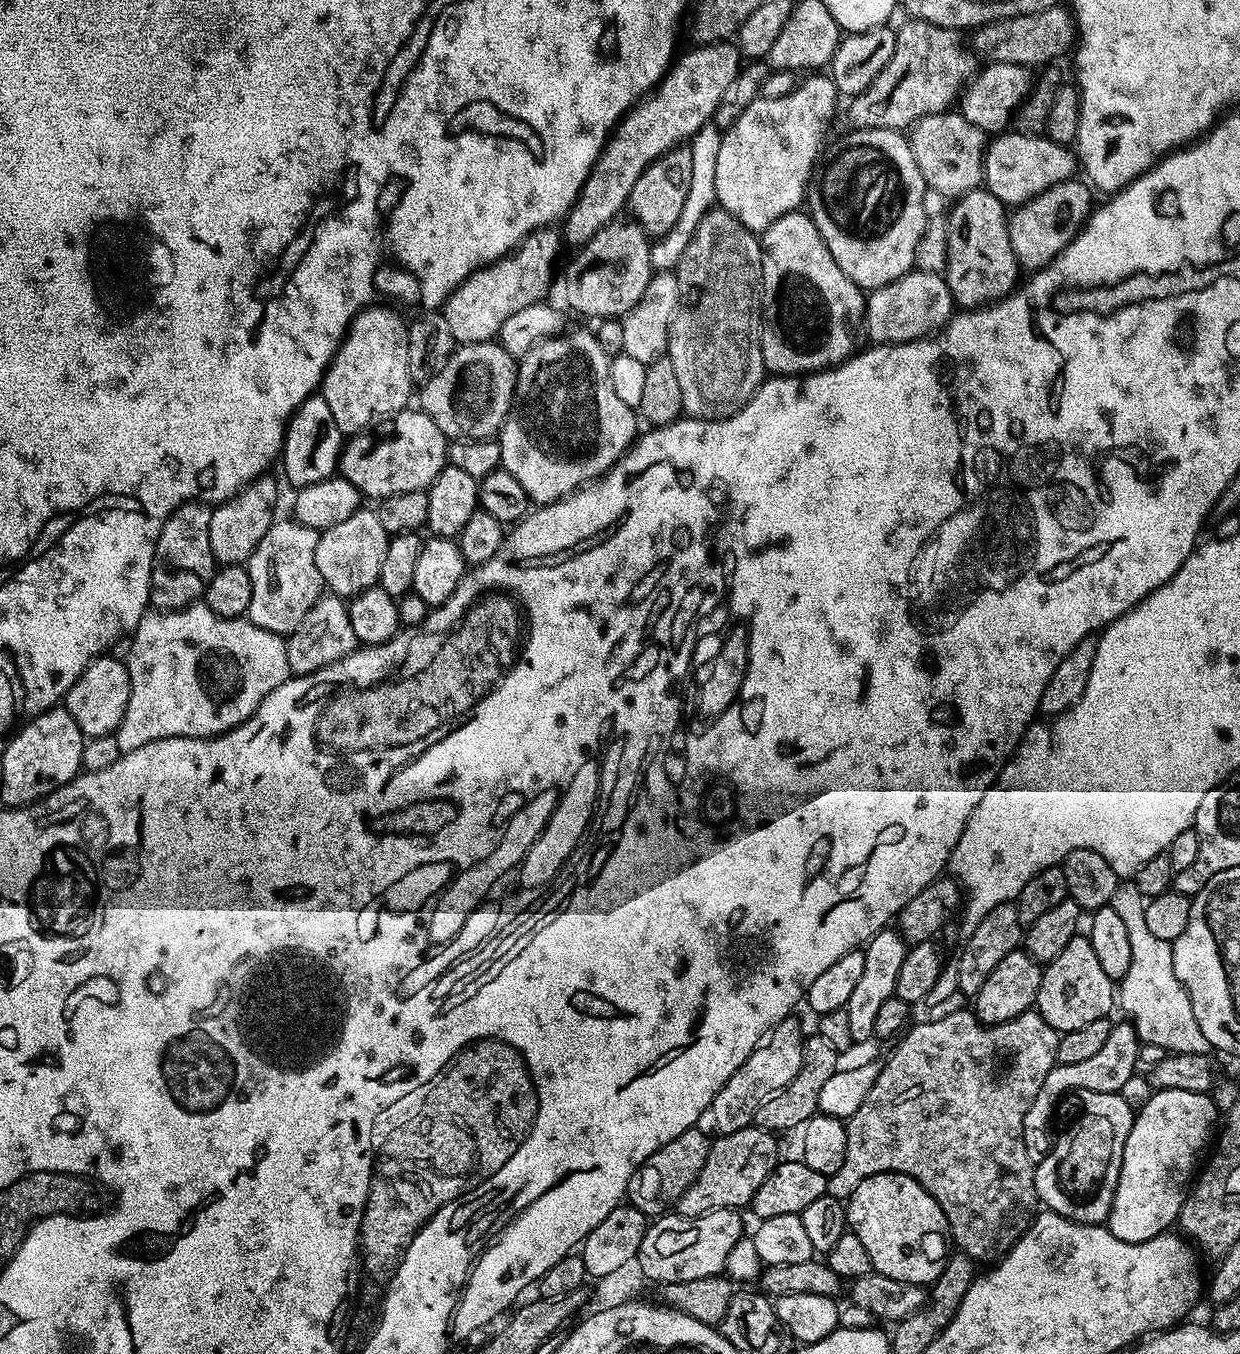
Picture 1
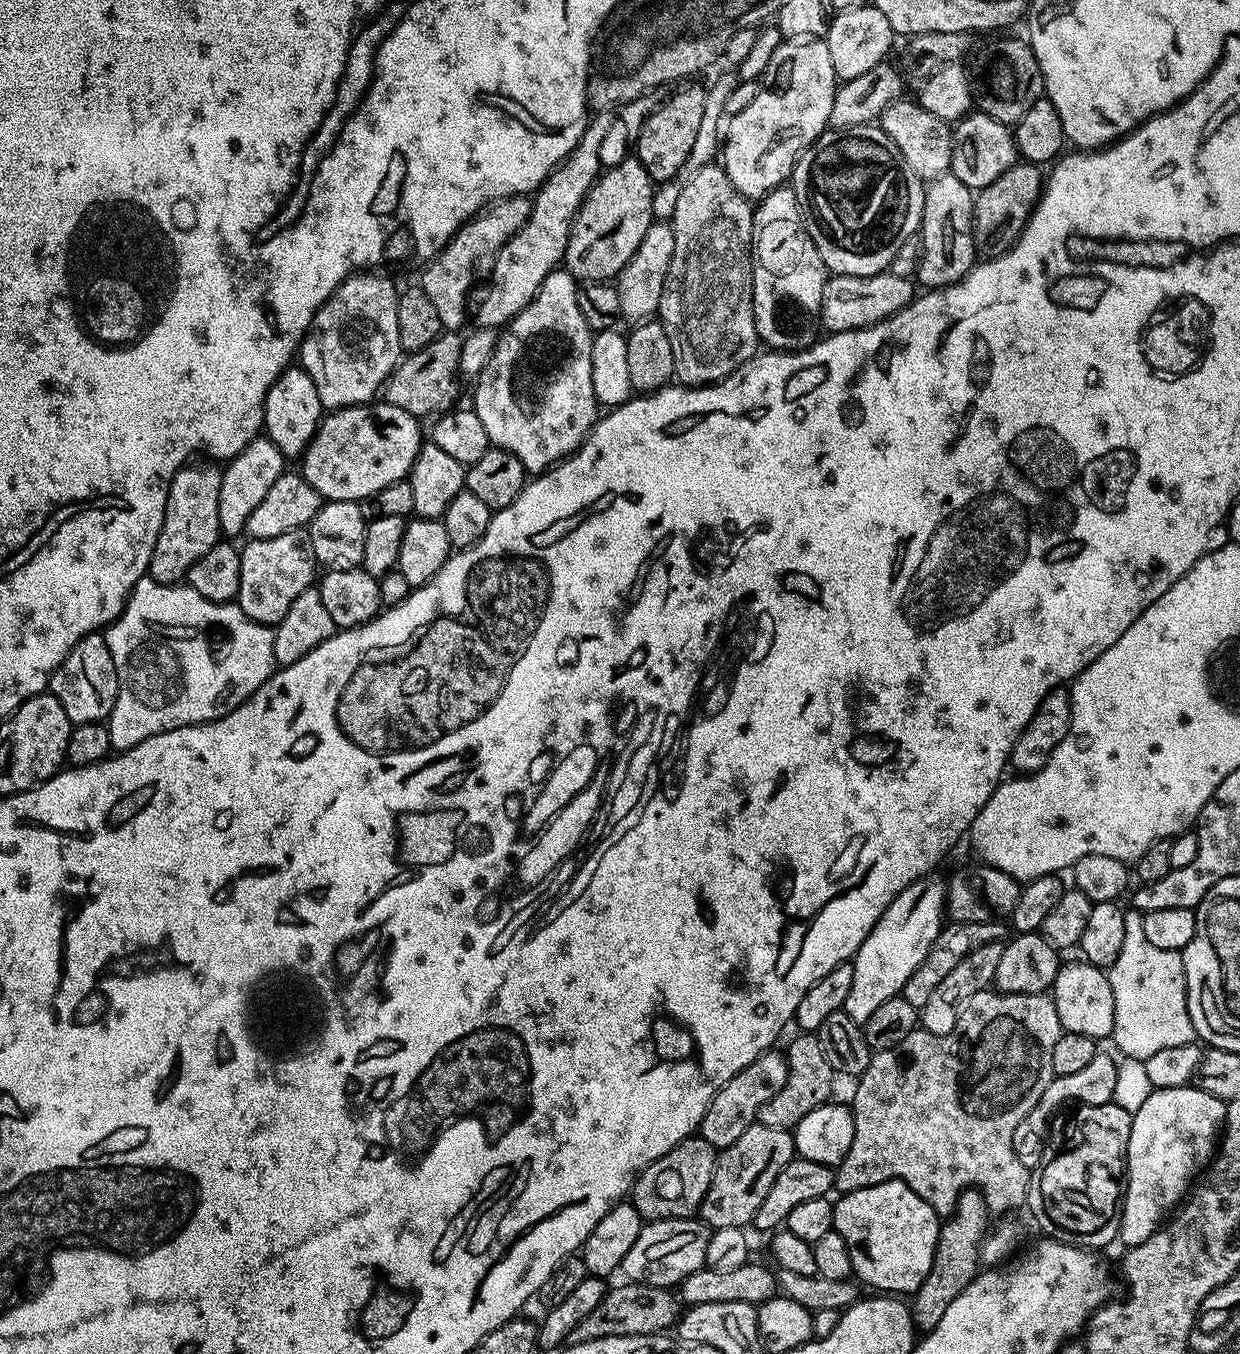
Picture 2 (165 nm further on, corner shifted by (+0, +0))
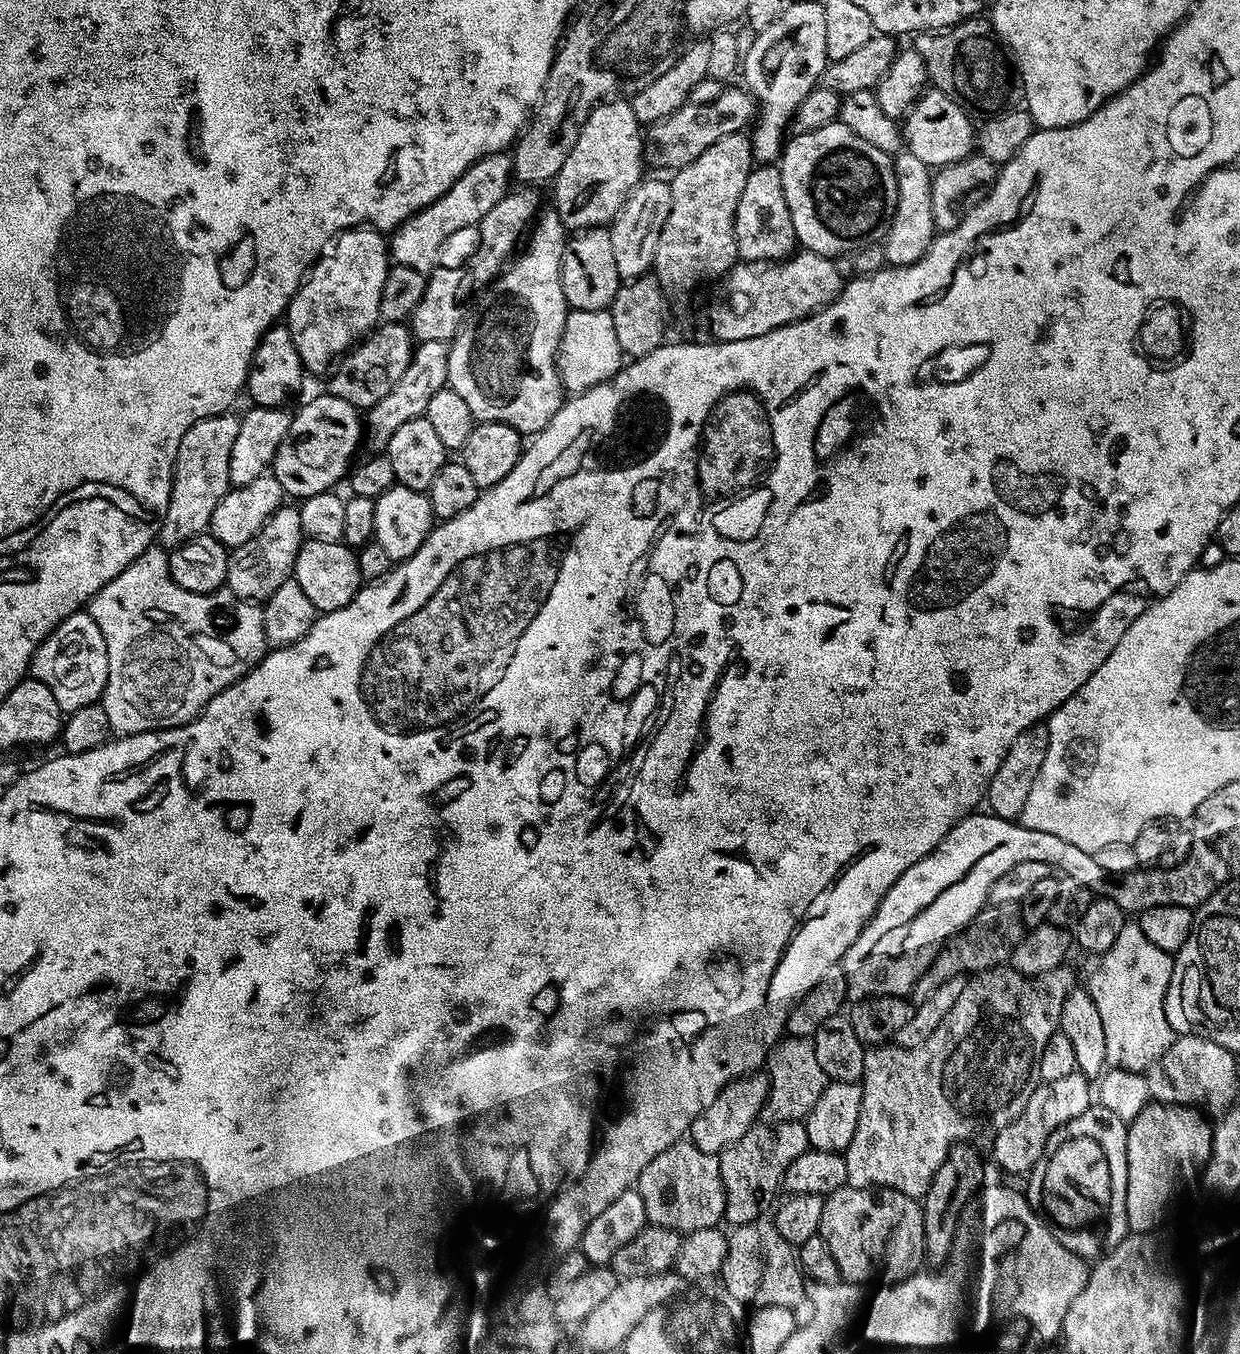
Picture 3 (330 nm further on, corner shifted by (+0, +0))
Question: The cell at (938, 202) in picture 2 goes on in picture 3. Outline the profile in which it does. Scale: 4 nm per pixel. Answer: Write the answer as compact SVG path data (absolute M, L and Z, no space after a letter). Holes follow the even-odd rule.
M907 150L895 153L894 163L898 198L892 215L892 223L888 225L886 235L882 240L882 247L885 261L893 268L901 268L918 262L918 258L922 258L922 254L928 252L928 247L937 235L937 230L934 226L934 210L930 204L933 173L928 164L914 158L914 154Z

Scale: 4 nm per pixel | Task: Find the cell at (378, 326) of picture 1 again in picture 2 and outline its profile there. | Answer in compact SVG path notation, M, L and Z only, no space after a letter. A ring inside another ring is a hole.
M361 270L347 276L345 280L333 292L329 300L316 311L316 317L312 319L312 324L308 327L308 332L304 336L303 342L300 343L298 349L298 364L303 368L306 374L310 374L310 378L314 382L314 390L318 390L318 398L321 405L325 409L335 410L337 408L355 408L357 404L367 404L377 399L378 393L383 389L384 383L388 381L388 375L394 371L396 365L402 359L402 349L400 347L400 339L398 338L398 298L400 292L396 284L388 276L379 276L376 270Z

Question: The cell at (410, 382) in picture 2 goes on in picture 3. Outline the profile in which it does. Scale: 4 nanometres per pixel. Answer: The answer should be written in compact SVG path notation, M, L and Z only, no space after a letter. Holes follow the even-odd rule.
M381 323L359 341L355 348L339 357L335 365L336 373L334 368L327 377L329 378L327 391L342 398L342 402L350 402L350 406L357 410L370 409L378 402L382 402L382 398L386 398L386 394L390 394L394 386L398 386L398 378L406 374L406 366L410 366L413 351L414 337L407 323Z

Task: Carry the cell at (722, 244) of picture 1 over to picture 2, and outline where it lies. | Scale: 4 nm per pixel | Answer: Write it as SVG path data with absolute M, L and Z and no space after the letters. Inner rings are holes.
M711 162L697 167L692 173L693 176L680 188L676 196L676 205L672 208L670 223L674 230L674 254L668 263L668 273L662 286L662 298L658 309L658 321L665 328L666 337L670 340L673 350L673 370L675 379L684 386L703 386L713 384L717 380L724 380L733 370L740 367L747 360L757 355L761 347L760 336L756 333L754 326L754 306L752 305L752 231L754 222L752 214L753 205L748 197L739 192L730 182L730 178L724 173L719 163Z

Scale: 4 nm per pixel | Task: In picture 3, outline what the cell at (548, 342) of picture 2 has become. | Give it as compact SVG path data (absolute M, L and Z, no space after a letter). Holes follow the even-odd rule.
M552 206L545 207L535 217L526 243L513 255L504 271L484 289L476 317L469 319L448 344L447 387L465 400L476 422L502 422L514 426L521 434L541 432L558 414L566 399L566 389L560 382L556 355L570 311L562 294L562 254L570 239L562 219Z

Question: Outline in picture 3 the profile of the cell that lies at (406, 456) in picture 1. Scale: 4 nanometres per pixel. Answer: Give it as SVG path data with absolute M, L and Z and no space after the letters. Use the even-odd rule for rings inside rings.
M323 395L306 401L294 412L290 430L286 430L286 438L282 438L272 459L270 475L282 486L285 497L296 496L297 501L335 489L335 484L349 475L356 451L362 448L361 413L342 398Z

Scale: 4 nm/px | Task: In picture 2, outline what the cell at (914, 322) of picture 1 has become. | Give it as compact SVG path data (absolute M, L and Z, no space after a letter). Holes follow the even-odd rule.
M890 271L879 272L873 276L837 276L833 275L822 290L820 324L828 327L829 333L845 332L854 328L864 328L876 324L887 316L905 307L914 298L913 281L898 278Z

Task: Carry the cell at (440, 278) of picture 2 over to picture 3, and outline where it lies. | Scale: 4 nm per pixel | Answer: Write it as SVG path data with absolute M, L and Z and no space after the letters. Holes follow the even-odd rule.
M507 151L491 152L489 156L483 156L474 166L442 194L430 206L426 206L421 212L415 212L409 220L405 220L399 228L395 229L390 236L390 256L393 261L402 266L410 266L410 270L428 274L437 267L440 251L444 243L451 238L455 232L463 228L479 225L481 218L486 215L492 207L498 206L502 198L510 190L508 183L513 183L512 157Z

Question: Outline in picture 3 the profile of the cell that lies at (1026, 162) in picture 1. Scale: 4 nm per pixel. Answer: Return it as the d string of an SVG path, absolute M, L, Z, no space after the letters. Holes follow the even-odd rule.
M929 87L920 93L920 97L903 117L902 135L907 151L912 152L914 158L926 162L932 170L962 162L967 156L973 155L976 148L977 129L974 124L972 128L972 120L967 115L971 116L959 100L951 100L942 94L942 90Z

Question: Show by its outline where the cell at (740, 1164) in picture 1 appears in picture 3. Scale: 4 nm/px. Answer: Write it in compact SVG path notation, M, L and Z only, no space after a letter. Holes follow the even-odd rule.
M801 1121L781 1124L757 1122L742 1134L742 1138L738 1138L738 1142L719 1153L722 1186L726 1194L724 1220L735 1226L761 1219L767 1213L764 1211L768 1207L769 1211L781 1195L786 1166L790 1166L798 1154L807 1152L809 1147L808 1131Z

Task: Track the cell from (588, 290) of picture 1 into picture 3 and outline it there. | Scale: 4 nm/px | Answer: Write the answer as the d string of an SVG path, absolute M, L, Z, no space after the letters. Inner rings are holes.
M612 98L597 104L587 116L578 141L552 181L552 206L562 219L565 231L605 227L615 220L643 179L644 165L642 126L631 103L622 98Z

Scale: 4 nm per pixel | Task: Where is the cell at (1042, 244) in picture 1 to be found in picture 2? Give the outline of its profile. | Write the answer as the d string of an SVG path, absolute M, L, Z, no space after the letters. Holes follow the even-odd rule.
M1017 162L994 182L990 182L988 186L975 193L971 211L972 234L976 237L981 249L1003 249L1019 235L1042 191L1042 172L1041 176L1040 172L1041 169L1037 165Z

